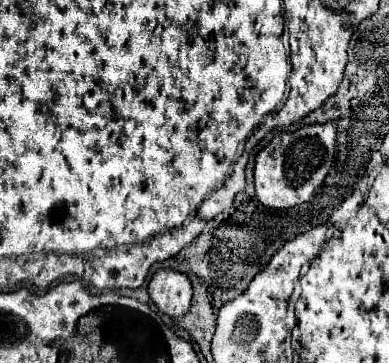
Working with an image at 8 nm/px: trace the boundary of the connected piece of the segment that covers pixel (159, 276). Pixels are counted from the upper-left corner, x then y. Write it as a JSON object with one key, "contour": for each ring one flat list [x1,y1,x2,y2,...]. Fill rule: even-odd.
{"contour":[[157,270,149,282,149,298,159,312,181,318,191,306,191,280,177,270]]}

